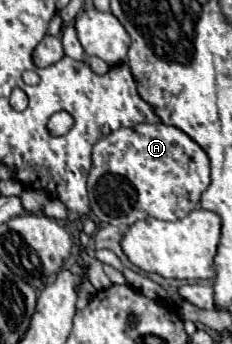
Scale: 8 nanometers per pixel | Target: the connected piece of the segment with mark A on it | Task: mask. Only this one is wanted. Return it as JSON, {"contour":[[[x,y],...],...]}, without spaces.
{"contour":[[[141,123],[135,127],[119,129],[93,147],[93,167],[89,171],[89,201],[91,213],[101,223],[131,225],[145,217],[155,217],[161,221],[183,219],[189,211],[199,207],[201,193],[209,187],[209,157],[207,153],[181,129],[171,125],[149,125]]]}

